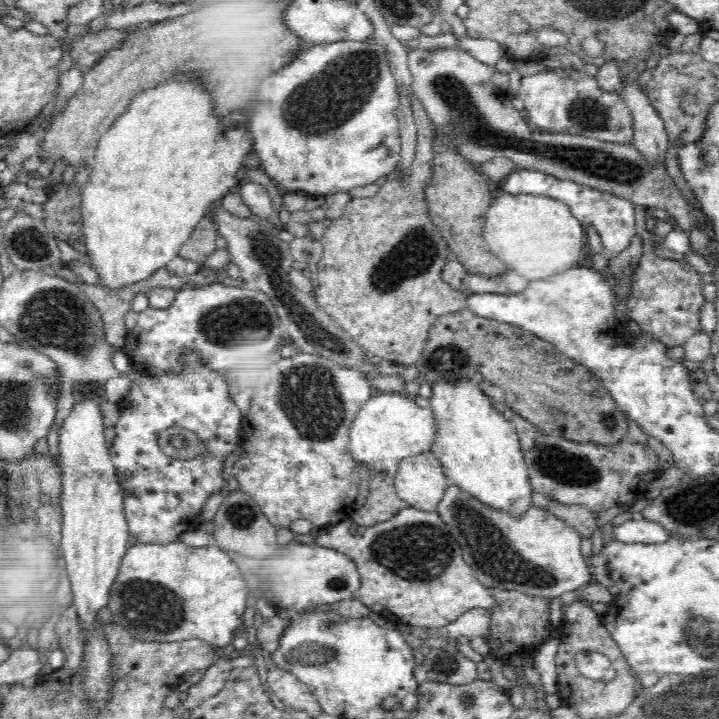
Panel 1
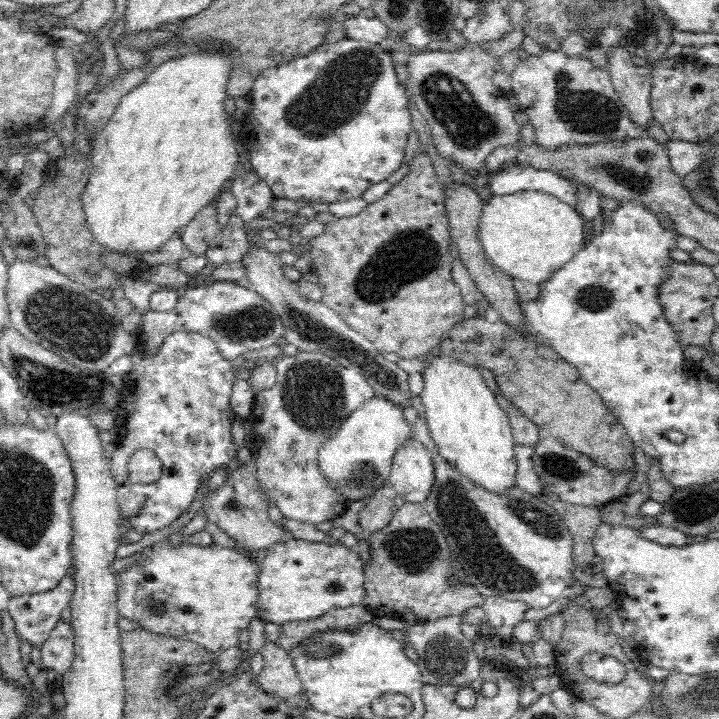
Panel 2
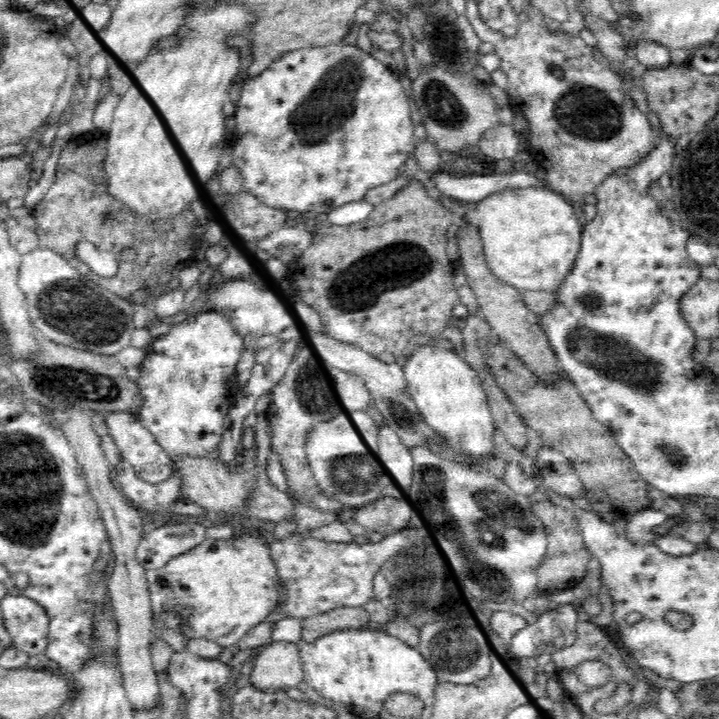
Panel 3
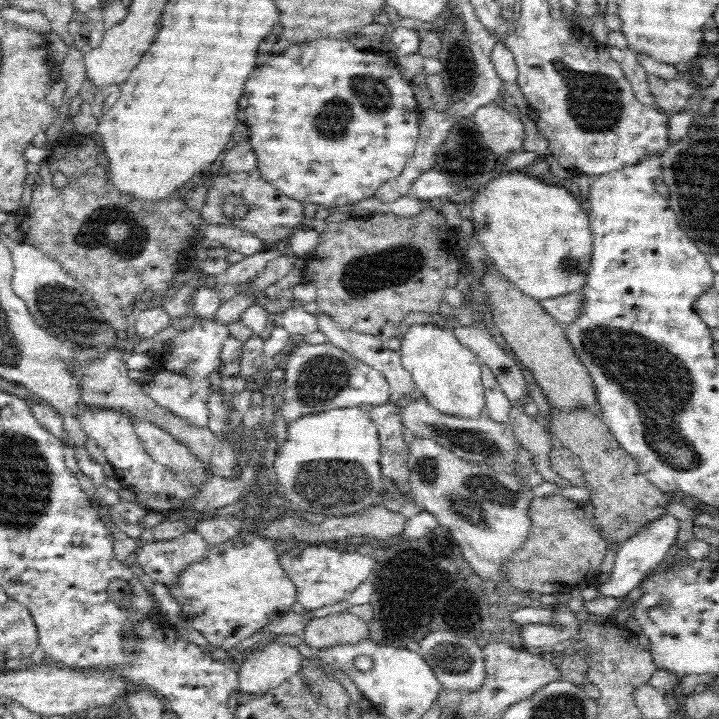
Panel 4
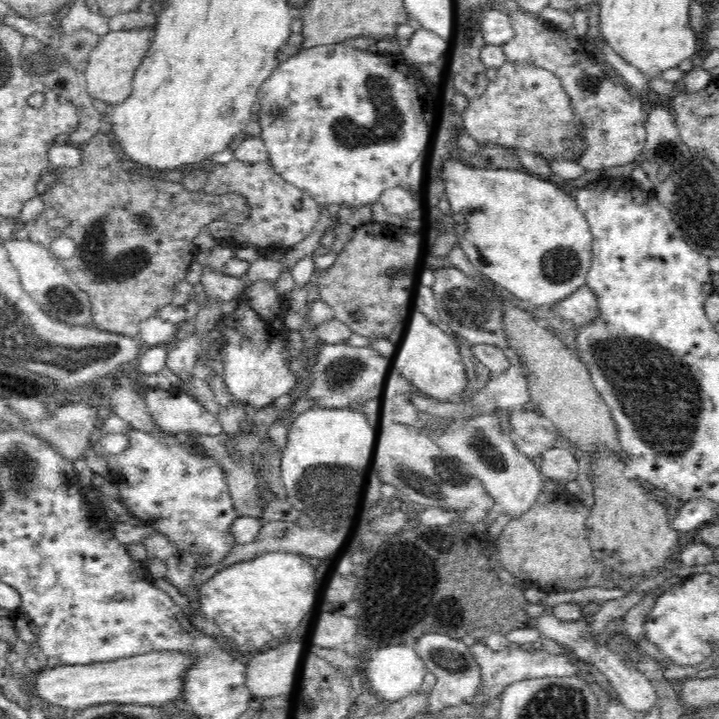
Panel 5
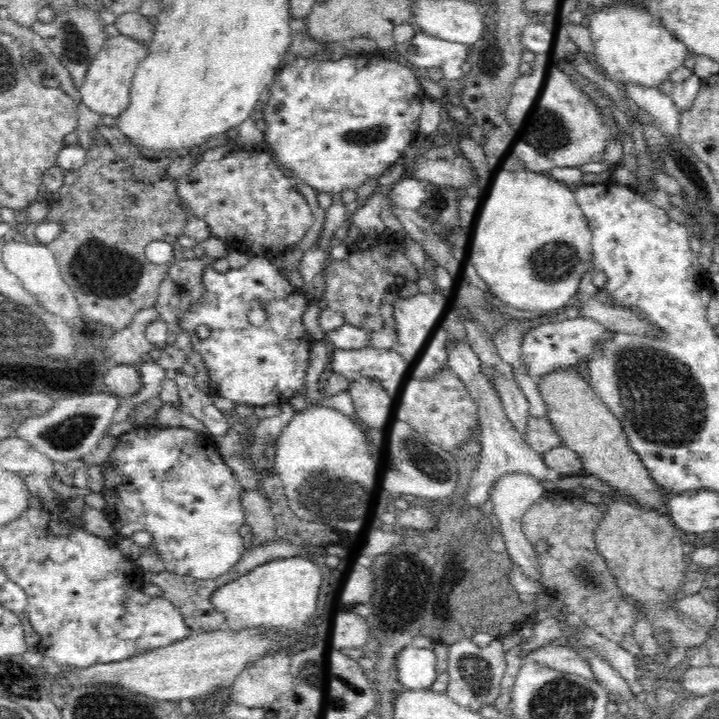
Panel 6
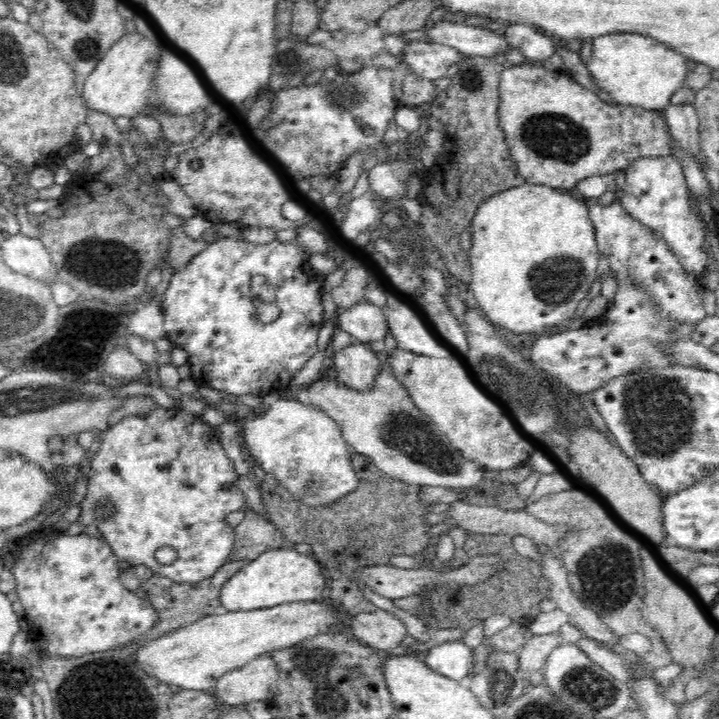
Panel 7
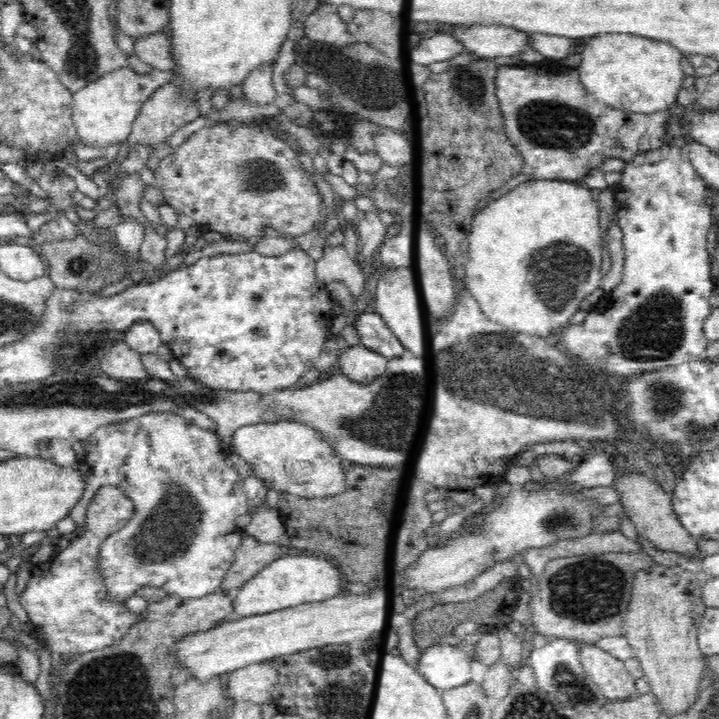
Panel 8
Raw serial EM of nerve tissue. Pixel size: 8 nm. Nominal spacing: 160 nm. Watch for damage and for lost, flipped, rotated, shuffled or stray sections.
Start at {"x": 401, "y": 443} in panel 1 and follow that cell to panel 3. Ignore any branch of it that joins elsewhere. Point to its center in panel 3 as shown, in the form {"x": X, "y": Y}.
{"x": 353, "y": 456}

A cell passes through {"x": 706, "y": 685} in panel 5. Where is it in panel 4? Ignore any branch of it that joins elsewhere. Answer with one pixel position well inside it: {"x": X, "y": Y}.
{"x": 700, "y": 706}

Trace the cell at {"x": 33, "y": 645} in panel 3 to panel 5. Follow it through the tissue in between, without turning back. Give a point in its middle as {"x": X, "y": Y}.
{"x": 12, "y": 626}

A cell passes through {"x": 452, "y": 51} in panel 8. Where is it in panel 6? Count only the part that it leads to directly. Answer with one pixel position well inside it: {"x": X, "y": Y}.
{"x": 426, "y": 51}

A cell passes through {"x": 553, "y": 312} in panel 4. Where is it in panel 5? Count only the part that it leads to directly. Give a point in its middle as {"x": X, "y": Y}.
{"x": 582, "y": 307}

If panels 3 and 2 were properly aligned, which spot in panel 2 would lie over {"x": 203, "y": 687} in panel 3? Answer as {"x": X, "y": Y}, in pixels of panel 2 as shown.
{"x": 198, "y": 690}

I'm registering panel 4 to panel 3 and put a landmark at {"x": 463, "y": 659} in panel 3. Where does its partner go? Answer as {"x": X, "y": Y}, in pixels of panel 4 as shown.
{"x": 456, "y": 664}

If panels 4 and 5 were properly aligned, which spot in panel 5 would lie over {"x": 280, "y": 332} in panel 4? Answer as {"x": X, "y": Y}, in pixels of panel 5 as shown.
{"x": 293, "y": 335}

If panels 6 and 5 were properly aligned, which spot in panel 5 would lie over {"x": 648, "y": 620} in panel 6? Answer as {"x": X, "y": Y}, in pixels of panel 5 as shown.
{"x": 651, "y": 622}

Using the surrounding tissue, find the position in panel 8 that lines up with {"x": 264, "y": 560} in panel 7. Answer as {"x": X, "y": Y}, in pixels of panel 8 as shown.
{"x": 270, "y": 565}

